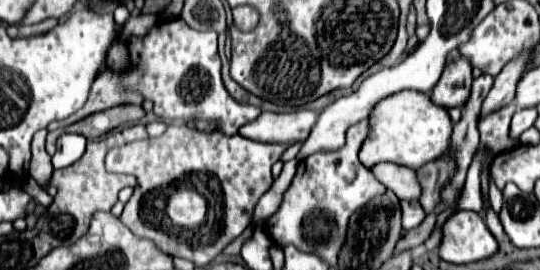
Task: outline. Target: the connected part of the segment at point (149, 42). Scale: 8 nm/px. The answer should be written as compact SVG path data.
M182 19L164 21L154 27L154 31L140 43L128 45L132 71L126 77L126 85L138 89L144 99L154 101L154 113L162 119L184 119L188 125L192 121L222 121L222 133L238 133L238 129L254 121L262 109L238 103L224 87L220 75L218 57L218 33L196 31L188 27Z

